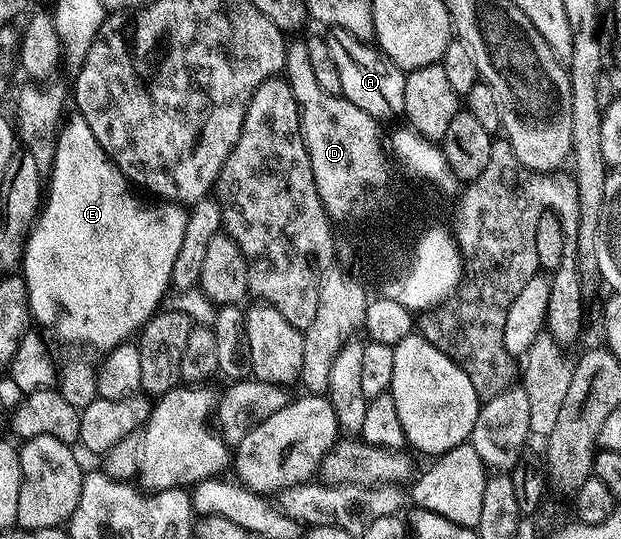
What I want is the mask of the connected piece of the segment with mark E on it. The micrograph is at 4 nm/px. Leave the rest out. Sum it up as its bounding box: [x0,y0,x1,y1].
[20,111,188,351]

